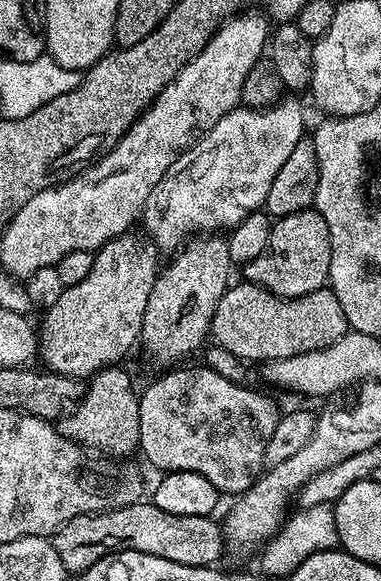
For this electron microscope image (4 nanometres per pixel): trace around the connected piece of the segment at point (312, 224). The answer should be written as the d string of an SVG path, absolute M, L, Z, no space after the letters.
M309 210L281 216L270 228L266 251L245 264L245 278L257 287L266 287L273 295L295 299L327 286L330 278L330 238L328 225L319 211Z

